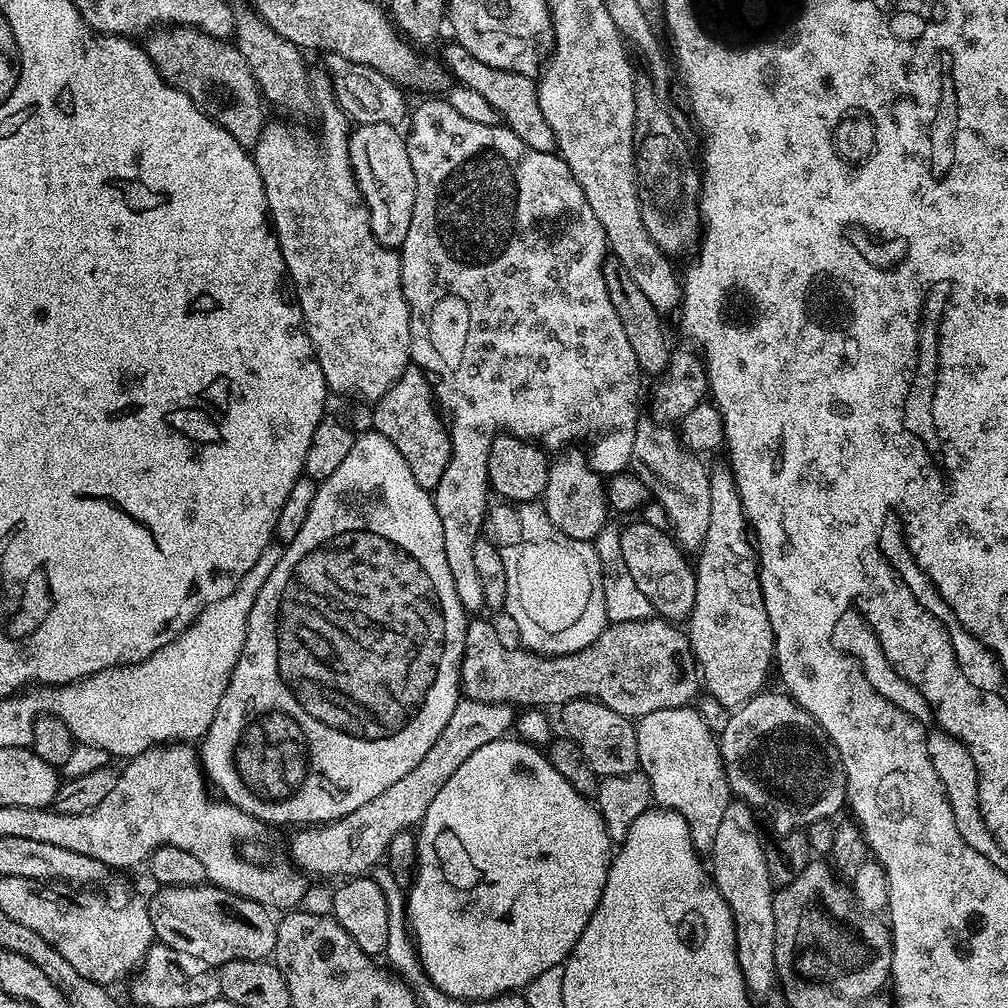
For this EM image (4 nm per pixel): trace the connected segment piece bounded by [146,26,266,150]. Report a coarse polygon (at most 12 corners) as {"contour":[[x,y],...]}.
{"contour":[[161,26],[146,51],[244,149],[265,105],[235,43]]}

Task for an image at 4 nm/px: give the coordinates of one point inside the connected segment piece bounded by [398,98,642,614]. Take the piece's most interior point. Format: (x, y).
(502, 269)

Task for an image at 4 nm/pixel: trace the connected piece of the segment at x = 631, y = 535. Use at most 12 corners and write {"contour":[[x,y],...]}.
{"contour":[[641,518],[620,528],[622,559],[653,613],[692,614],[683,548]]}

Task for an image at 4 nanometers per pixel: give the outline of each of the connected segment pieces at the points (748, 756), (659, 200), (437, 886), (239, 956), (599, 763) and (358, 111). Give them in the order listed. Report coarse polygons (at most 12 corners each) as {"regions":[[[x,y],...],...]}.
{"regions":[[[780,690],[718,739],[731,795],[777,833],[832,820],[838,750]],[[651,87],[636,93],[636,189],[665,254],[700,243],[701,173]],[[537,745],[418,825],[407,925],[463,1002],[561,967],[614,841]],[[207,882],[160,886],[152,935],[189,961],[267,960],[276,920]],[[597,700],[559,709],[598,777],[637,771],[629,717]],[[323,57],[353,125],[409,119],[405,89],[370,66]]]}

